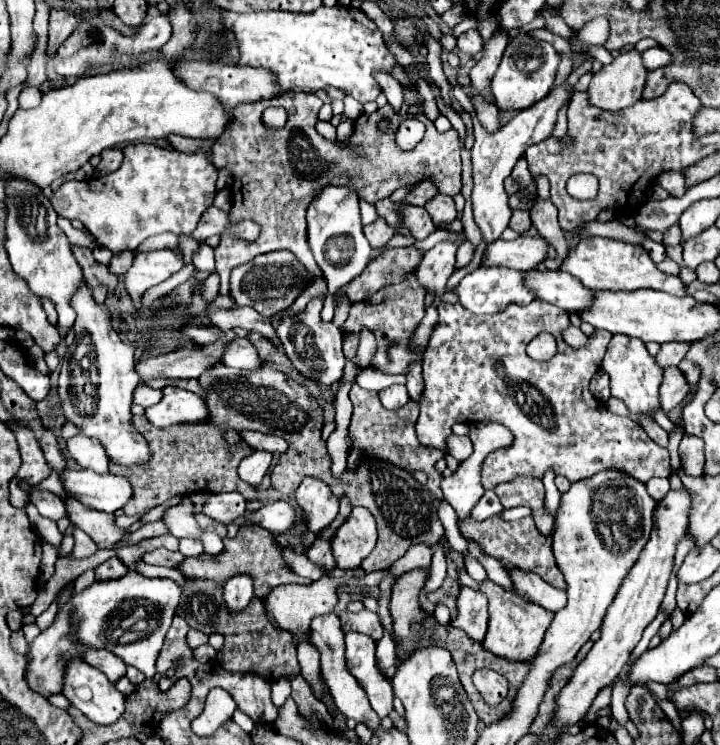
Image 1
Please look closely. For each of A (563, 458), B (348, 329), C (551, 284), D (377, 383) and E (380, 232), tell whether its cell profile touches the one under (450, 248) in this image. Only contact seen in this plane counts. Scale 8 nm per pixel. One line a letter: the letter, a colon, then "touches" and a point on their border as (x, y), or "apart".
A: touches (449, 302)
B: touches (419, 281)
C: apart
D: apart
E: apart

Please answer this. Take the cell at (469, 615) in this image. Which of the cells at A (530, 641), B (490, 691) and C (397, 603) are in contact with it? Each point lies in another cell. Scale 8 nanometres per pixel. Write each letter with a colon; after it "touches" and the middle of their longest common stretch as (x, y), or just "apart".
A: touches (487, 613)
B: apart
C: touches (465, 632)

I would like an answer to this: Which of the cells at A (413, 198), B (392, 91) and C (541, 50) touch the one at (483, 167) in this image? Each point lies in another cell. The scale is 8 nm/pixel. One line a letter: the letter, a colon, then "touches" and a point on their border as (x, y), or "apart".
A: apart
B: apart
C: touches (533, 104)

